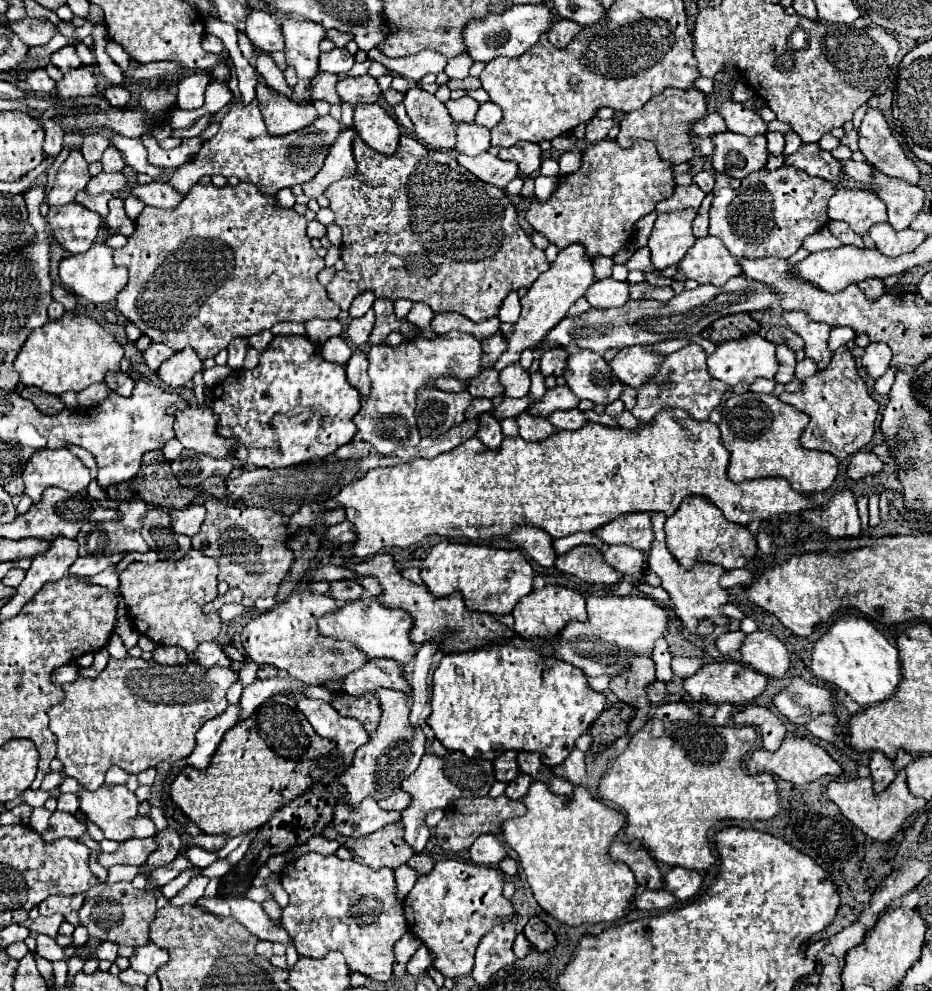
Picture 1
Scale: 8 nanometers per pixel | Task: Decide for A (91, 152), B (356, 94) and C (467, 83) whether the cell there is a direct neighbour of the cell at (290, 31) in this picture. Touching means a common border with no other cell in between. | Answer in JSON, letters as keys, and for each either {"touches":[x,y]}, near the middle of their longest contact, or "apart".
{"A":"apart","B":"apart","C":"apart"}

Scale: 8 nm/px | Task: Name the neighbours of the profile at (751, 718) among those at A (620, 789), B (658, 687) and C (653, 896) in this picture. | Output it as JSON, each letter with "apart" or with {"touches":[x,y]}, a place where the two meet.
{"A":{"touches":[743,725]},"B":"apart","C":"apart"}

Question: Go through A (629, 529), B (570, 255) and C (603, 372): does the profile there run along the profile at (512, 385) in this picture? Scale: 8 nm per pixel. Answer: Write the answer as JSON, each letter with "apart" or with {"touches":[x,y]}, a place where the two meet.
{"A":"apart","B":{"touches":[508,364]},"C":"apart"}

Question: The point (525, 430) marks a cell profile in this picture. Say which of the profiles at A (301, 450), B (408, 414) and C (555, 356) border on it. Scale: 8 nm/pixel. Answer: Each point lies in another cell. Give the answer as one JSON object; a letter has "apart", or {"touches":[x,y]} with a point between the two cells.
{"A":"apart","B":"apart","C":"apart"}

